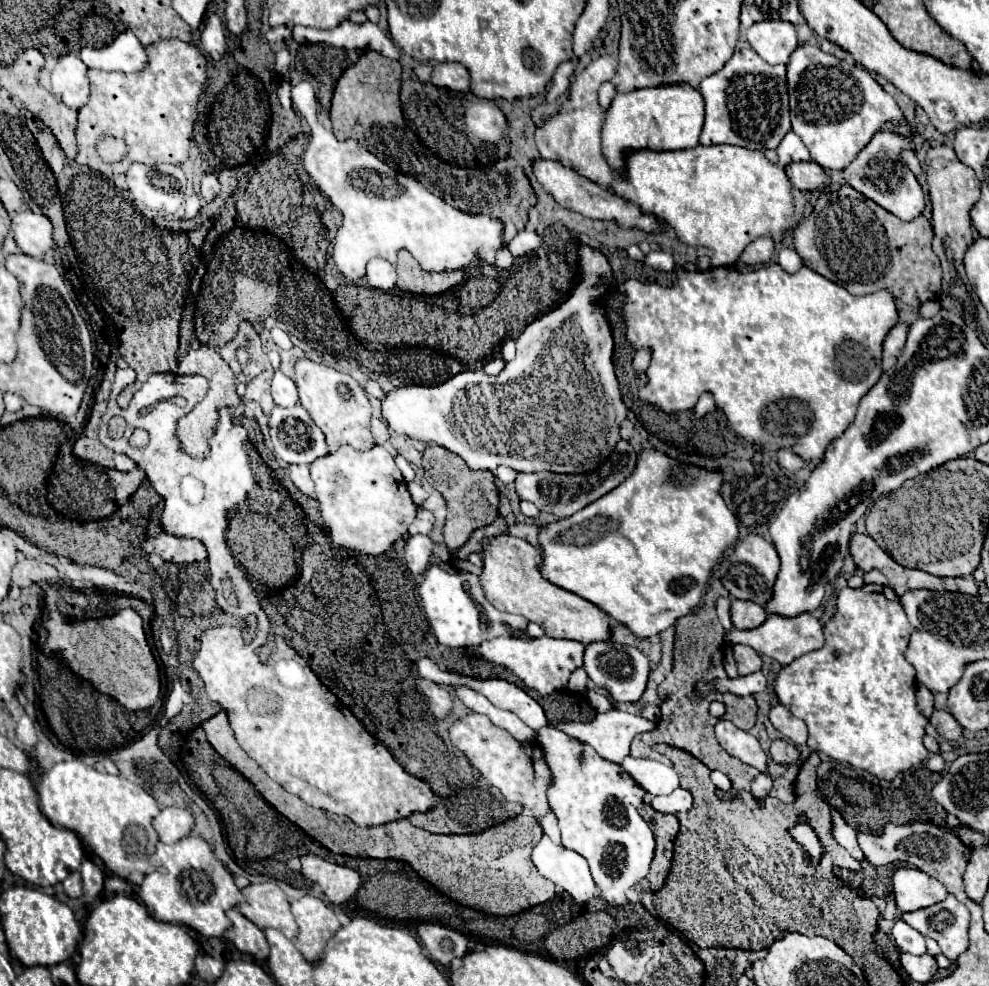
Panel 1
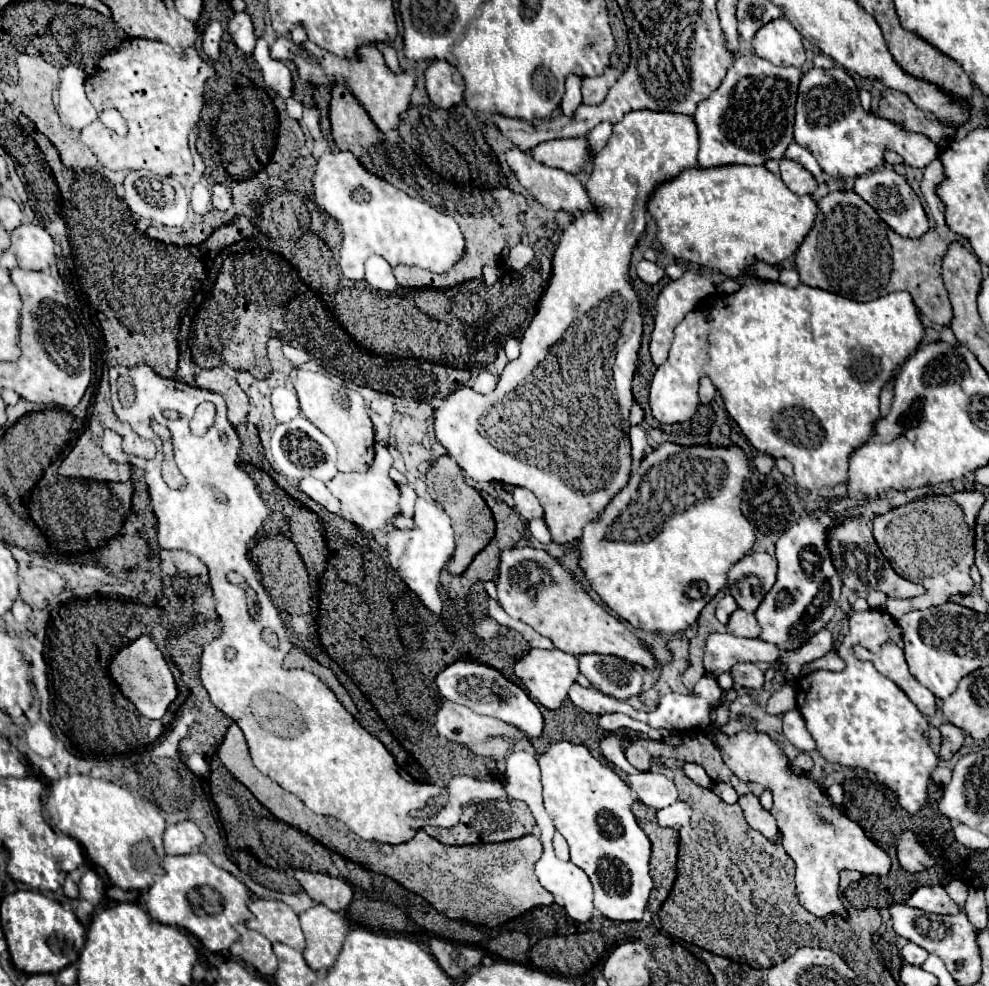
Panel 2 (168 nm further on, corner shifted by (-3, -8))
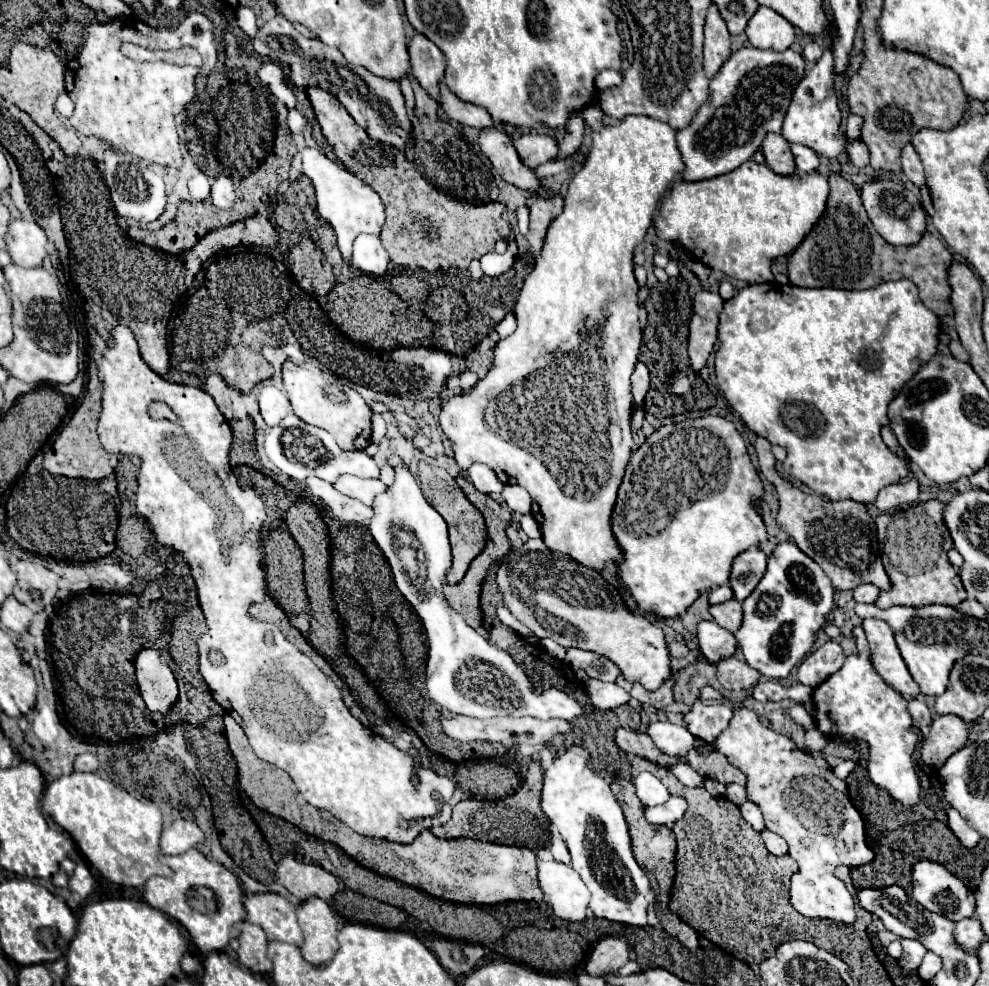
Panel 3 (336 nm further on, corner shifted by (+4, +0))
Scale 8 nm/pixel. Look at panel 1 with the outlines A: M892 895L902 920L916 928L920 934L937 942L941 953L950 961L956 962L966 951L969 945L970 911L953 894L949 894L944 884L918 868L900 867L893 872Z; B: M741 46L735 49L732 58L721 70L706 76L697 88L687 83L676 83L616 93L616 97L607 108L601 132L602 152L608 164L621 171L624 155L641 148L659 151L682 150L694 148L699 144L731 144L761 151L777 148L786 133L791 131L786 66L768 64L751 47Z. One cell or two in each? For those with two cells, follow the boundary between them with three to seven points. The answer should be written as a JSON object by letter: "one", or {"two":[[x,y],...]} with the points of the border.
{"A":{"two":[[949,894],[928,907],[921,907],[914,911],[902,912],[900,914]]},"B":{"two":[[699,87],[698,89],[704,102],[704,121],[698,138],[699,143]]}}

